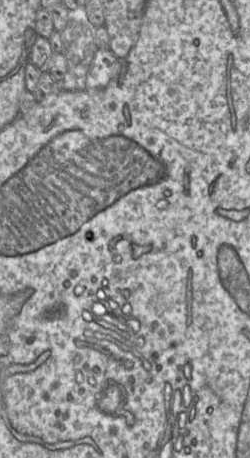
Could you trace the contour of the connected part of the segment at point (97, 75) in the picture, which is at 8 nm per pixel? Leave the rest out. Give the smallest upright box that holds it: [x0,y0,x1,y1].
[84,48,121,89]

